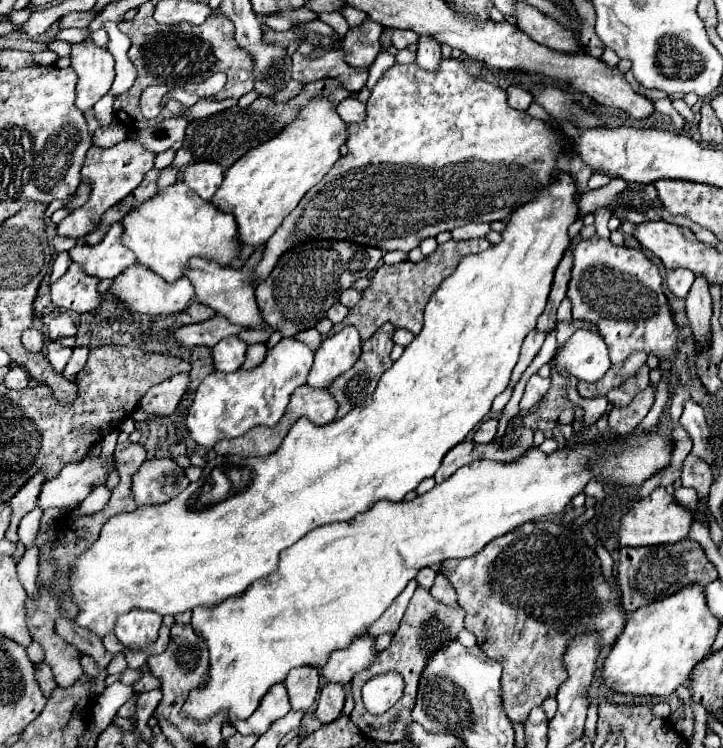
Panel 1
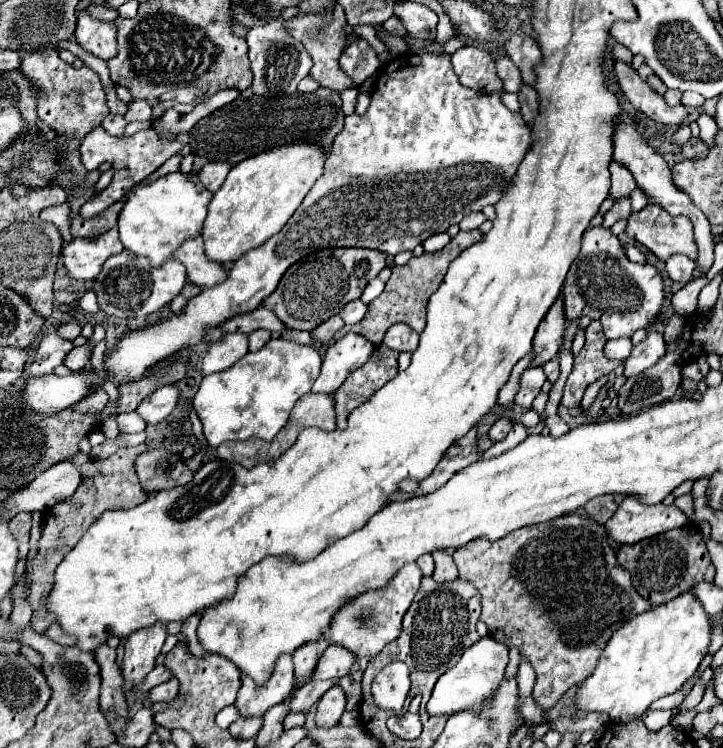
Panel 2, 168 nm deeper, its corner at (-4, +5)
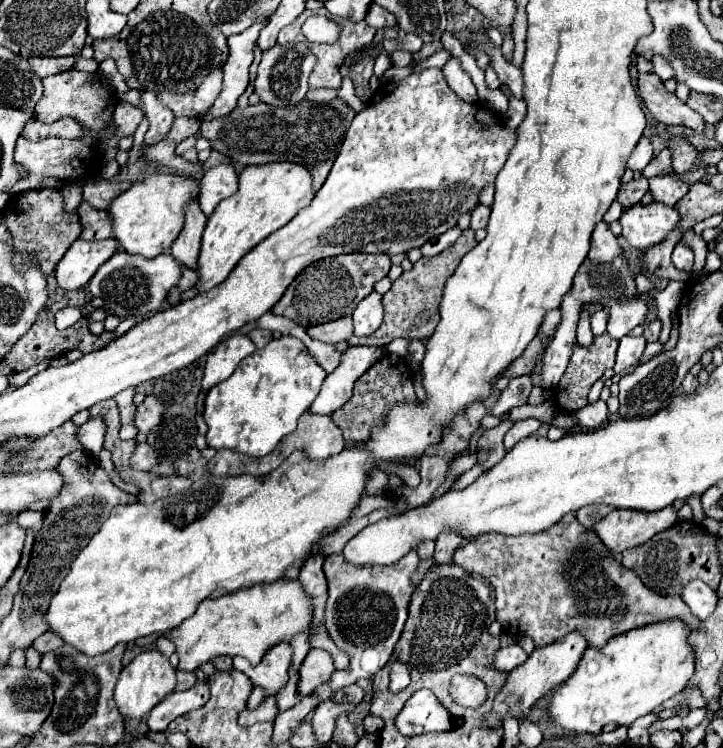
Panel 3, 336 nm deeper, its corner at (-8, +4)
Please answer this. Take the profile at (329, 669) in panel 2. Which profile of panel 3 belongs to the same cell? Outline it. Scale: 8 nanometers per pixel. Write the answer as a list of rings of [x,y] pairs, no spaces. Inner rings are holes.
[[[310,649],[298,671],[298,695],[310,695],[318,685],[328,681],[334,671],[336,669],[330,653],[326,653],[324,649]]]

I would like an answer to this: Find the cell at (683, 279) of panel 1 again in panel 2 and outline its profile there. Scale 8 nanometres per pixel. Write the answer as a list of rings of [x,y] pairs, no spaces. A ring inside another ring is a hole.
[[[680,254],[666,260],[666,272],[672,282],[680,282],[680,284],[690,282],[694,276],[694,268],[696,268],[696,264],[690,258],[680,256]]]

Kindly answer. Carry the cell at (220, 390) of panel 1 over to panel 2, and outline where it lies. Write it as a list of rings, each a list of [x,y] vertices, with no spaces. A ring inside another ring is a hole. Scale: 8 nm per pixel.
[[[272,338],[262,350],[248,352],[232,368],[204,376],[192,406],[204,424],[204,436],[210,446],[220,446],[228,440],[246,440],[260,436],[272,440],[286,424],[296,400],[310,392],[318,378],[322,356],[312,346],[302,346],[292,340]]]

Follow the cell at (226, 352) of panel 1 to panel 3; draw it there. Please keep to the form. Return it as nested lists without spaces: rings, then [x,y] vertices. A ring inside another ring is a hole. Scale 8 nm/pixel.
[[[234,333],[230,337],[222,339],[218,343],[218,347],[206,359],[202,391],[210,391],[214,385],[228,379],[234,373],[234,369],[238,367],[238,363],[254,351],[256,351],[256,347],[248,335]]]

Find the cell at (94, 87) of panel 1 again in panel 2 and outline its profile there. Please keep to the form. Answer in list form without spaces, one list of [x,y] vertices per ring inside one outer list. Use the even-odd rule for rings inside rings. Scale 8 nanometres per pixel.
[[[80,12],[74,38],[86,52],[102,58],[104,62],[118,54],[114,22],[96,22],[94,18],[88,18],[86,12]]]

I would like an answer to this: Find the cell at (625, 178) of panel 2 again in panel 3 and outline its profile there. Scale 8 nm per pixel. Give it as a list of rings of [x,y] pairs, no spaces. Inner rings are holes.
[[[642,137],[638,141],[638,145],[636,145],[636,151],[628,159],[628,169],[634,169],[634,171],[644,169],[650,163],[652,157],[654,157],[654,149],[652,149],[650,139],[648,137]]]

